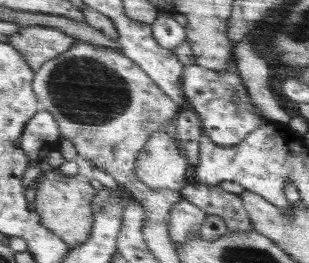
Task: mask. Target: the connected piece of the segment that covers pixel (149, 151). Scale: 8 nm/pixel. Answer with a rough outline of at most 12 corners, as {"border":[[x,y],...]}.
{"border":[[158,131],[135,173],[150,190],[189,189],[195,168],[176,139]]}

